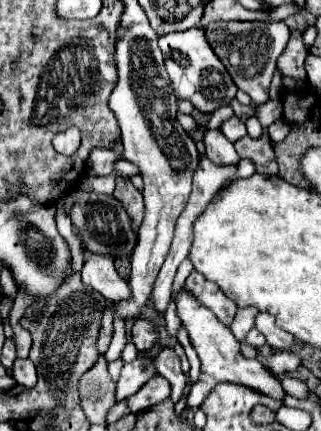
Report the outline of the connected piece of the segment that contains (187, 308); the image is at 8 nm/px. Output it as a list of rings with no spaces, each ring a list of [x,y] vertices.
[[[181,288],[177,292],[175,306],[177,306],[177,316],[181,318],[187,334],[189,334],[189,340],[201,360],[201,376],[199,376],[197,384],[191,386],[191,392],[187,396],[187,404],[191,410],[199,408],[201,402],[205,400],[205,396],[211,392],[211,388],[219,382],[235,382],[235,384],[249,386],[261,394],[267,394],[273,398],[283,398],[285,390],[281,388],[279,378],[271,376],[267,372],[267,368],[263,368],[263,364],[257,358],[245,358],[241,354],[241,344],[231,334],[229,326],[219,322],[219,318],[207,306],[199,304],[199,300],[195,300],[195,296],[191,296],[191,292],[187,292],[187,288]]]

